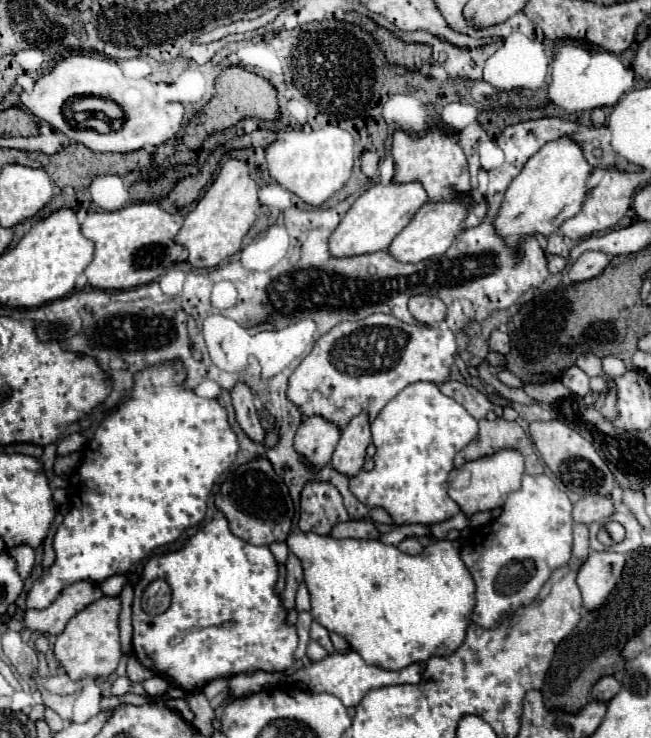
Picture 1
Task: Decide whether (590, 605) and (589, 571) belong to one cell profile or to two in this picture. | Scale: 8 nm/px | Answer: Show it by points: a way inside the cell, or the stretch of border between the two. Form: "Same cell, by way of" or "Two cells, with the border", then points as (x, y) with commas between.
Same cell, by way of (588, 588)

